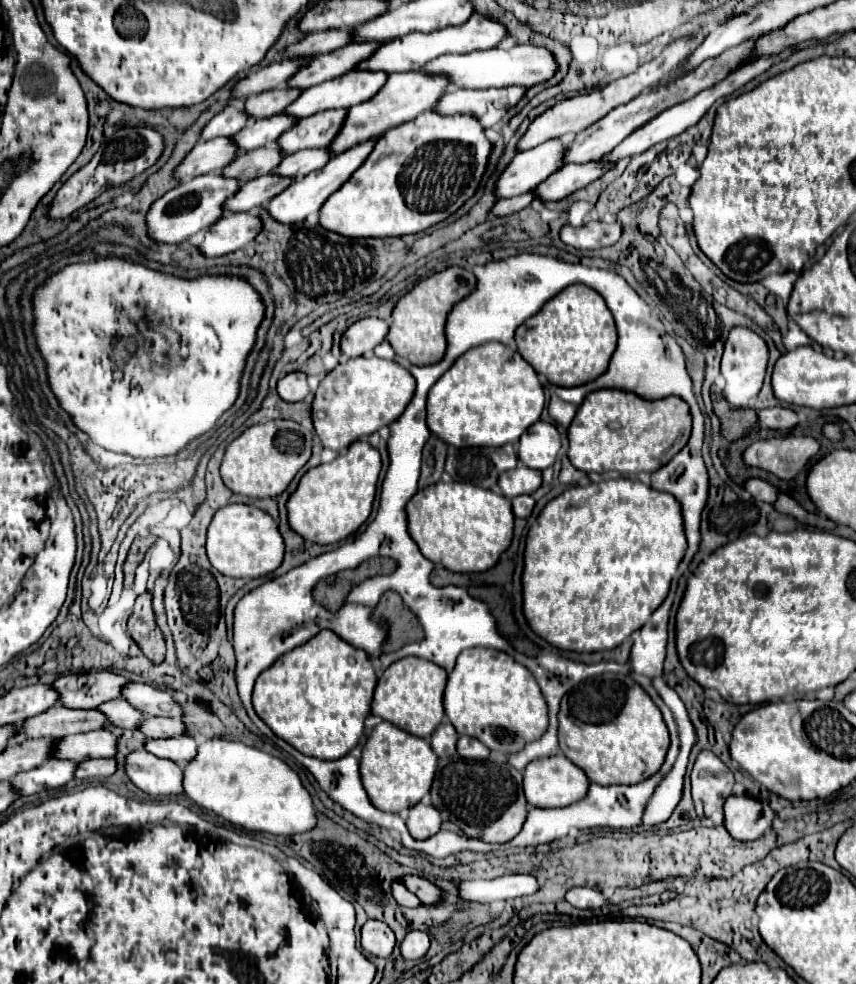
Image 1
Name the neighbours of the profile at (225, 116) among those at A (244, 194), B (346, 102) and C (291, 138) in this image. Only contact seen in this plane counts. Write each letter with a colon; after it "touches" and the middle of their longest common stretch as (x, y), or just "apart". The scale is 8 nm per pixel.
A: apart
B: apart
C: apart

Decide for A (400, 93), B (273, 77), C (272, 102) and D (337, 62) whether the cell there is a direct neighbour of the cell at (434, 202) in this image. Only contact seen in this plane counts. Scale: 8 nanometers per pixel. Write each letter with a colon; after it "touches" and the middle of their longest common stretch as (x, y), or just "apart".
A: touches (404, 122)
B: apart
C: apart
D: apart

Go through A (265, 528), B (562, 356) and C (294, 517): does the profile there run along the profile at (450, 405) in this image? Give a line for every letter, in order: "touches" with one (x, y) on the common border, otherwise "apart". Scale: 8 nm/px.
A: apart
B: touches (527, 361)
C: apart

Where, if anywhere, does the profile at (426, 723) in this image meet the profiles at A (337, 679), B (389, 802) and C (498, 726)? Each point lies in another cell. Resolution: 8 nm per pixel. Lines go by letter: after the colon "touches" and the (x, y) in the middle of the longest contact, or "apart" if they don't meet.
A: touches (373, 695)
B: touches (405, 730)
C: touches (442, 696)

